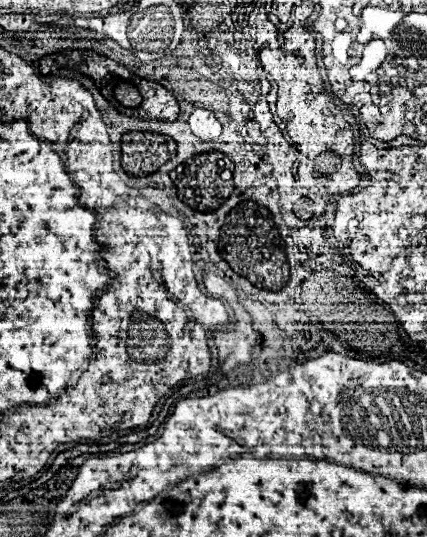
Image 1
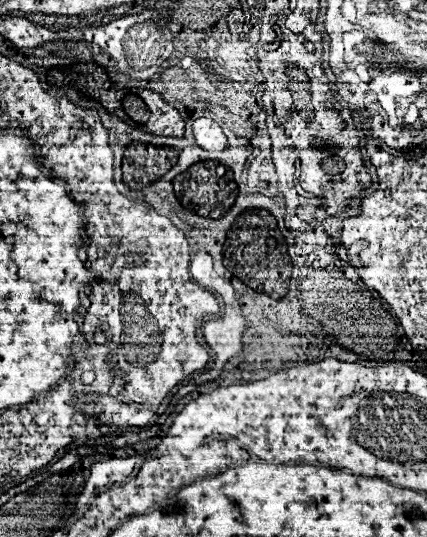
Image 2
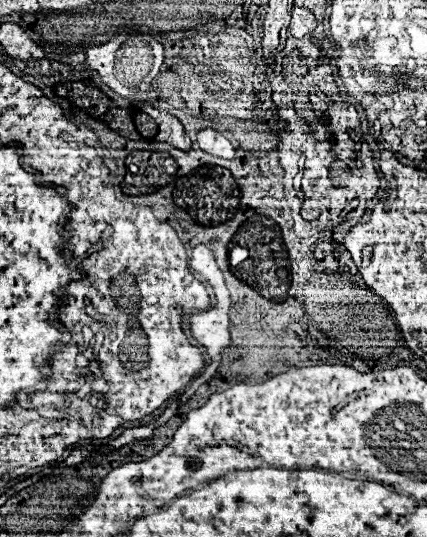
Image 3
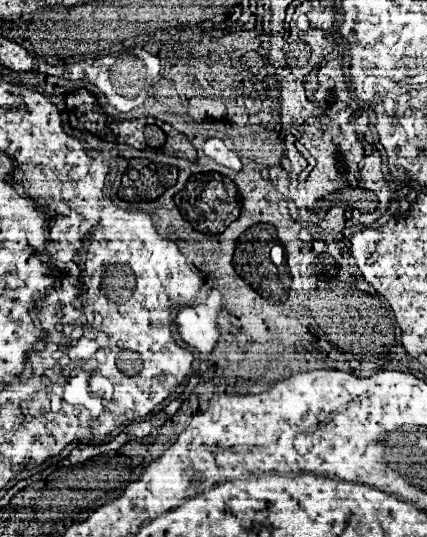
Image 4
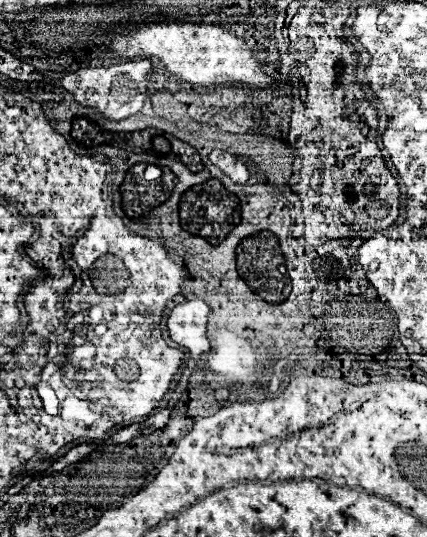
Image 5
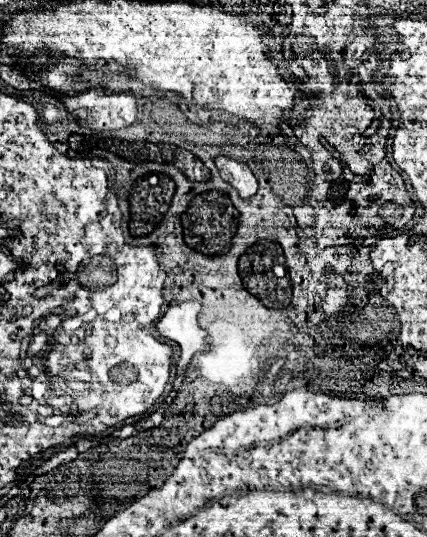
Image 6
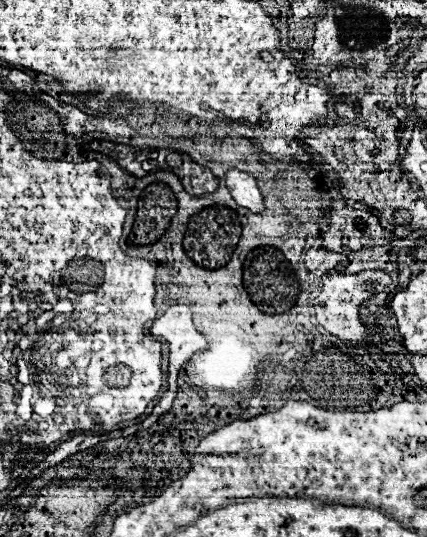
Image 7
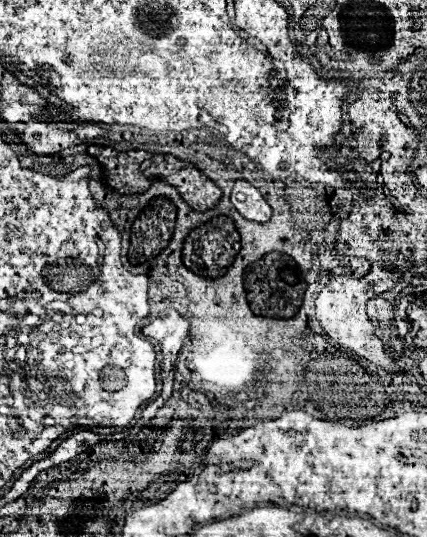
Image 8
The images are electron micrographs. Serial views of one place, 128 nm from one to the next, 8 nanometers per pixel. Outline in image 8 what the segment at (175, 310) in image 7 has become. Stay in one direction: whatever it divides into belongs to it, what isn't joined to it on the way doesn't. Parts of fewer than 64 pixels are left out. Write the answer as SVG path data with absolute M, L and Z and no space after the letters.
M172 312L164 318L154 318L150 324L146 324L142 328L142 332L146 336L152 336L160 342L162 354L168 360L174 360L180 346L184 344L184 340L188 338L188 320L184 320L180 314Z

